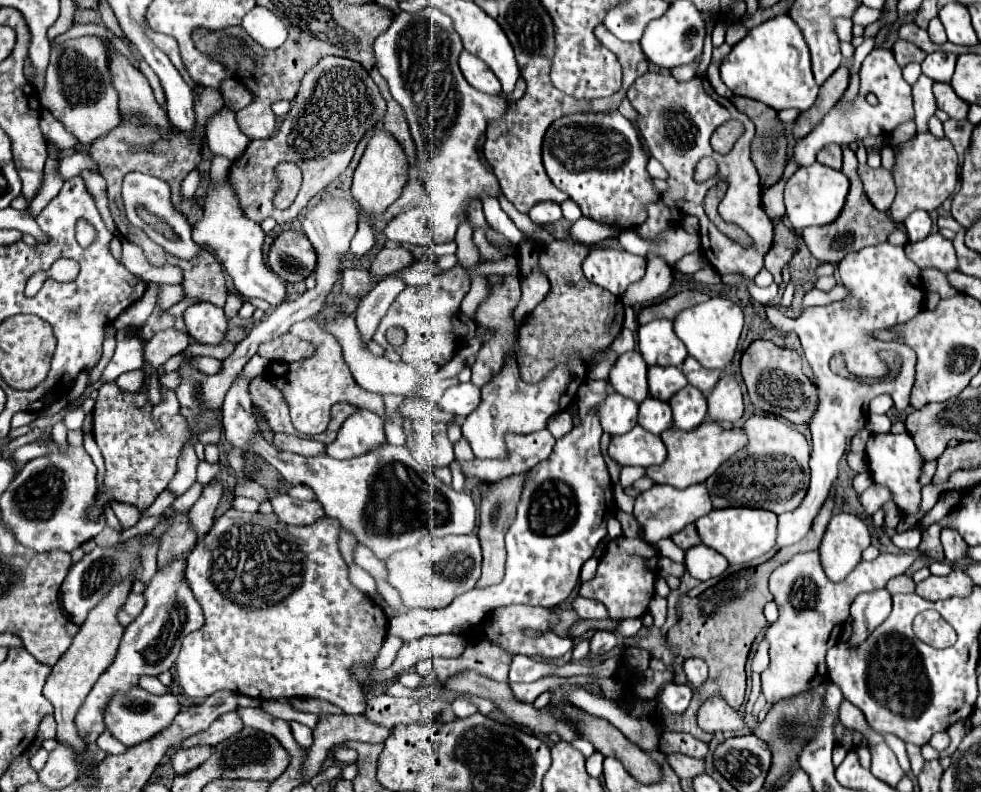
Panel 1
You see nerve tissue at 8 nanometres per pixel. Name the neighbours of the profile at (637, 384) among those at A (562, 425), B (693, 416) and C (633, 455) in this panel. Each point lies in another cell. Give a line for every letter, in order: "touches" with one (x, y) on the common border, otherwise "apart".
A: apart
B: apart
C: apart

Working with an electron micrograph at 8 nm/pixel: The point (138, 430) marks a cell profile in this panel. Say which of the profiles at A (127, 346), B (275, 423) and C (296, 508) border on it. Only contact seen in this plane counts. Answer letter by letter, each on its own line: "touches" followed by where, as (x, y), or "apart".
A: touches (106, 382)
B: apart
C: apart

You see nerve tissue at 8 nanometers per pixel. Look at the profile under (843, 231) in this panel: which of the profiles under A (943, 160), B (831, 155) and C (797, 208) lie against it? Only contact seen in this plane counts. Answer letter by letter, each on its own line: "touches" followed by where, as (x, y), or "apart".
A: touches (894, 219)
B: touches (842, 157)
C: touches (842, 209)

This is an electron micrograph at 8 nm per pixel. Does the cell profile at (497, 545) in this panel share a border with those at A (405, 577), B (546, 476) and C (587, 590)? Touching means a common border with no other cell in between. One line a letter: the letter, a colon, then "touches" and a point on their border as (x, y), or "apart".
A: touches (481, 558)
B: touches (504, 537)
C: apart

